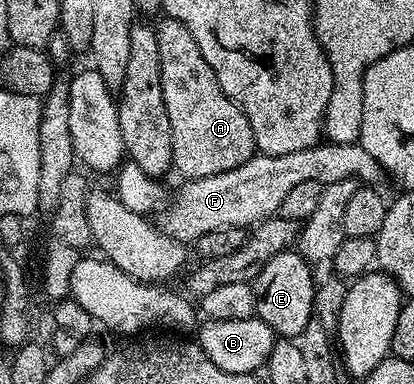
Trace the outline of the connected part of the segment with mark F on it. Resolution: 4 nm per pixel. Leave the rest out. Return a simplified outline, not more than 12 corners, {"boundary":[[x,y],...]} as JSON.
{"boundary":[[325,141],[185,181],[162,211],[166,236],[217,228],[279,215],[290,188],[380,165],[359,143]]}

